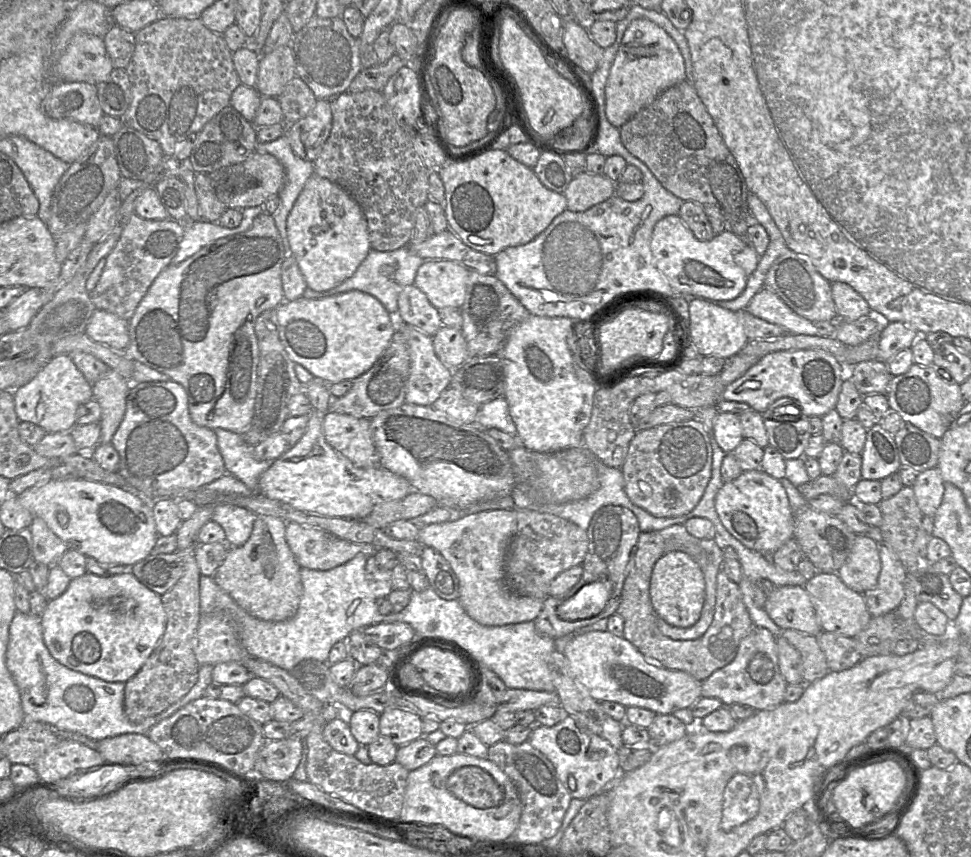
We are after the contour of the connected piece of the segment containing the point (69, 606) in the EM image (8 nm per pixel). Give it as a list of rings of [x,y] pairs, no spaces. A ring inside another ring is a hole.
[[[130,570],[112,576],[86,572],[74,578],[66,591],[49,600],[40,616],[42,636],[50,654],[65,667],[106,682],[127,682],[158,646],[167,616],[161,595],[143,585]]]

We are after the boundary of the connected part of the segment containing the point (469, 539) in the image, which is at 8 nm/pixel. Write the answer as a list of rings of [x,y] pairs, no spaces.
[[[516,508],[497,509],[497,510],[477,512],[477,513],[469,514],[457,520],[446,521],[446,522],[441,522],[441,523],[433,523],[433,524],[421,526],[419,529],[417,538],[416,538],[416,540],[419,541],[422,545],[432,547],[435,550],[437,550],[449,562],[454,573],[456,574],[459,580],[460,595],[459,595],[458,601],[460,602],[460,604],[462,605],[466,613],[473,620],[475,620],[476,622],[484,626],[502,626],[502,625],[508,625],[508,624],[516,624],[516,623],[534,621],[540,614],[542,607],[543,607],[544,599],[538,599],[538,598],[533,598],[529,596],[518,595],[510,591],[505,583],[506,556],[507,556],[507,551],[508,551],[508,546],[510,544],[510,541],[513,538],[514,534],[516,533],[517,513],[518,513],[518,509]]]

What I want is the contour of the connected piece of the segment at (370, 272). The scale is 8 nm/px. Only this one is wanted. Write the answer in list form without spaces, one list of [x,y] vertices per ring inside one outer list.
[[[404,246],[394,251],[378,251],[371,249],[350,278],[324,292],[317,292],[307,287],[303,293],[303,297],[307,299],[320,299],[351,290],[359,290],[374,296],[390,314],[396,315],[400,292],[406,286],[414,284],[418,268],[424,261],[424,259],[411,250],[410,246]]]

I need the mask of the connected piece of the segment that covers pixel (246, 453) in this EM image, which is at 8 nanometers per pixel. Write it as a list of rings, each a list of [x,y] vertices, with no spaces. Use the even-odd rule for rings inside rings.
[[[224,428],[214,432],[226,473],[201,488],[243,496],[259,493],[259,479],[274,460],[257,460],[252,452],[254,446],[248,445],[238,433]]]

